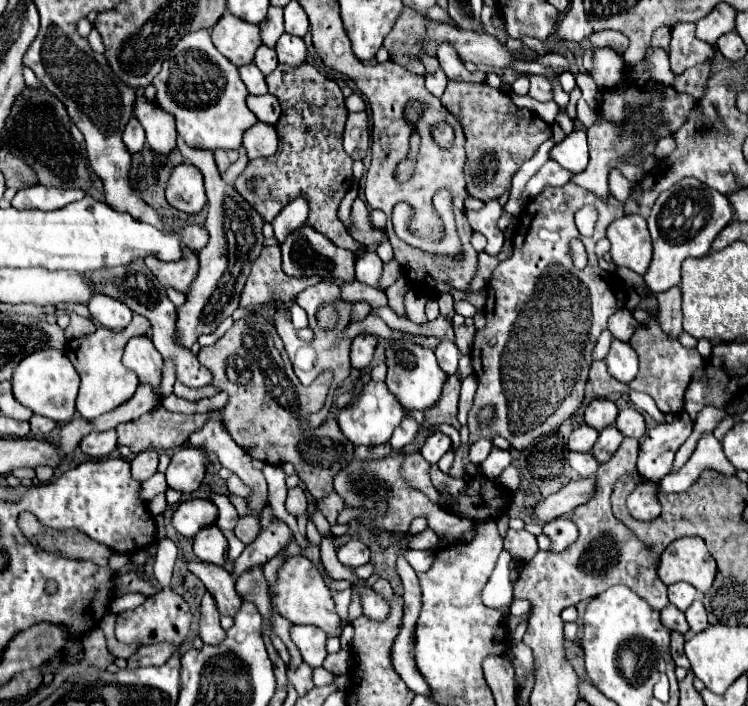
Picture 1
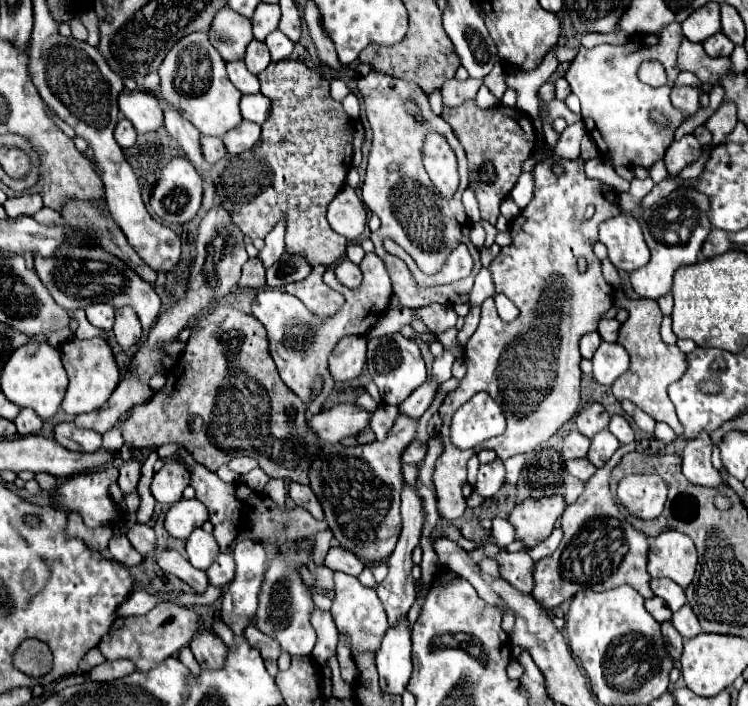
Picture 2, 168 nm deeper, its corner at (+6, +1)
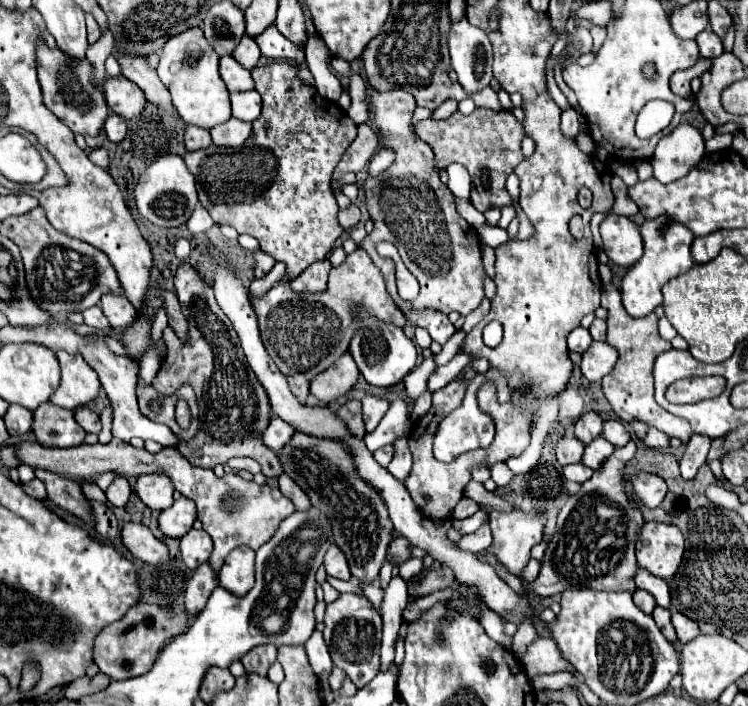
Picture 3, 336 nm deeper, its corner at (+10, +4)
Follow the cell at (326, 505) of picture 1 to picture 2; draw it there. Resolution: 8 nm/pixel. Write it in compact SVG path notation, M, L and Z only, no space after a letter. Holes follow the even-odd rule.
M290 483L290 487L288 487L288 495L290 495L290 499L292 499L296 505L300 505L300 507L308 509L308 511L312 513L312 517L314 517L314 519L324 521L322 505L318 503L318 497L312 493L312 489L310 489L310 487L300 485L300 483Z

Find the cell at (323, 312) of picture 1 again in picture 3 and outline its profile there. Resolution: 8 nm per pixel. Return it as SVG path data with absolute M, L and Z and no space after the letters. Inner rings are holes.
M318 260L310 268L306 268L298 278L290 282L296 292L322 292L328 282L328 272L332 264L330 260Z

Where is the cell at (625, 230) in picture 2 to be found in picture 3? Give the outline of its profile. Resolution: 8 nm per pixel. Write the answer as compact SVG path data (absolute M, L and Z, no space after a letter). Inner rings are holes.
M608 214L600 224L604 252L618 266L632 266L642 256L639 227L626 216Z

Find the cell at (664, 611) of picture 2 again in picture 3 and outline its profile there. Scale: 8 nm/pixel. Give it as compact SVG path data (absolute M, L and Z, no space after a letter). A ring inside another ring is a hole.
M634 590L632 596L634 596L634 604L636 604L642 612L652 614L652 610L654 610L654 606L656 606L654 596L650 596L646 590Z

